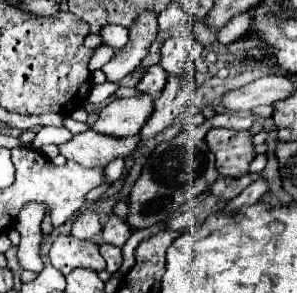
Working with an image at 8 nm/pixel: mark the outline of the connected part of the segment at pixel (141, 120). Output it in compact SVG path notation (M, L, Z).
M146 93L128 99L110 101L98 115L98 121L94 123L92 129L104 135L130 137L144 127L152 111L154 111L154 97Z

